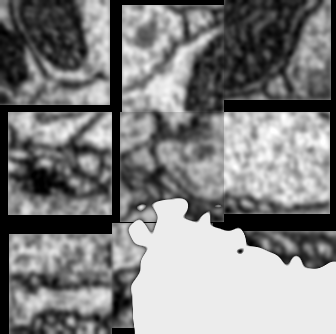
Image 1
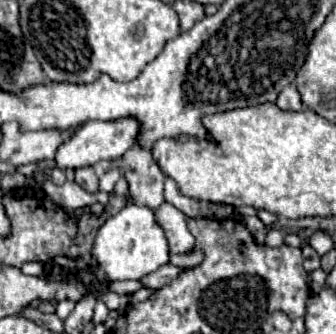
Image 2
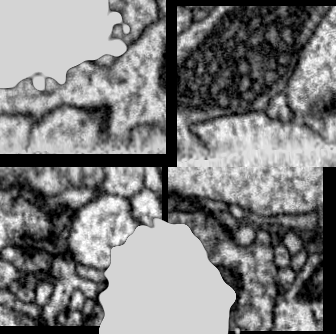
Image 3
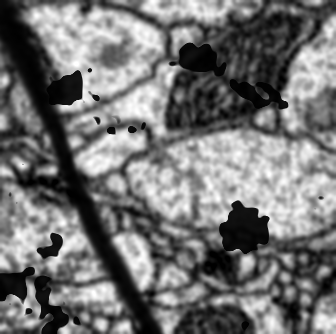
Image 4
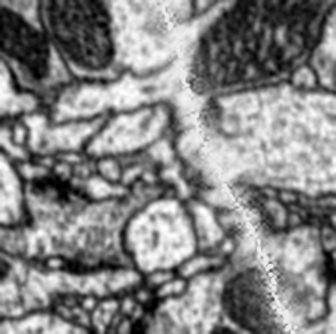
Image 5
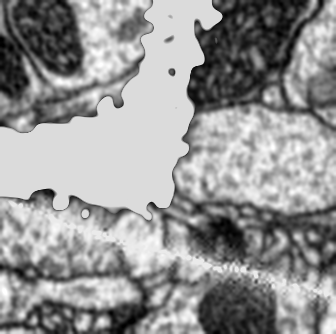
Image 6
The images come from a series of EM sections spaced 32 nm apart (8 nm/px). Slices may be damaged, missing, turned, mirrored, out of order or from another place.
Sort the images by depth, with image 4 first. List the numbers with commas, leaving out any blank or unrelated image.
4, 6, 1, 5, 2, 3

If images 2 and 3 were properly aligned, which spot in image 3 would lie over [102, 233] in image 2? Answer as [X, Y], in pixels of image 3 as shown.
[81, 221]

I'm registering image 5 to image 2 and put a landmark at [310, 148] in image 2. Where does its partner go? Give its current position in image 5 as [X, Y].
[328, 127]

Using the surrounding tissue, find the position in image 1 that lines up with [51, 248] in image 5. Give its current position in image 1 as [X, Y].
[34, 265]

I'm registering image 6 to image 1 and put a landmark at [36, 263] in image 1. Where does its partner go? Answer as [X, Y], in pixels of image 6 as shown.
[34, 253]

